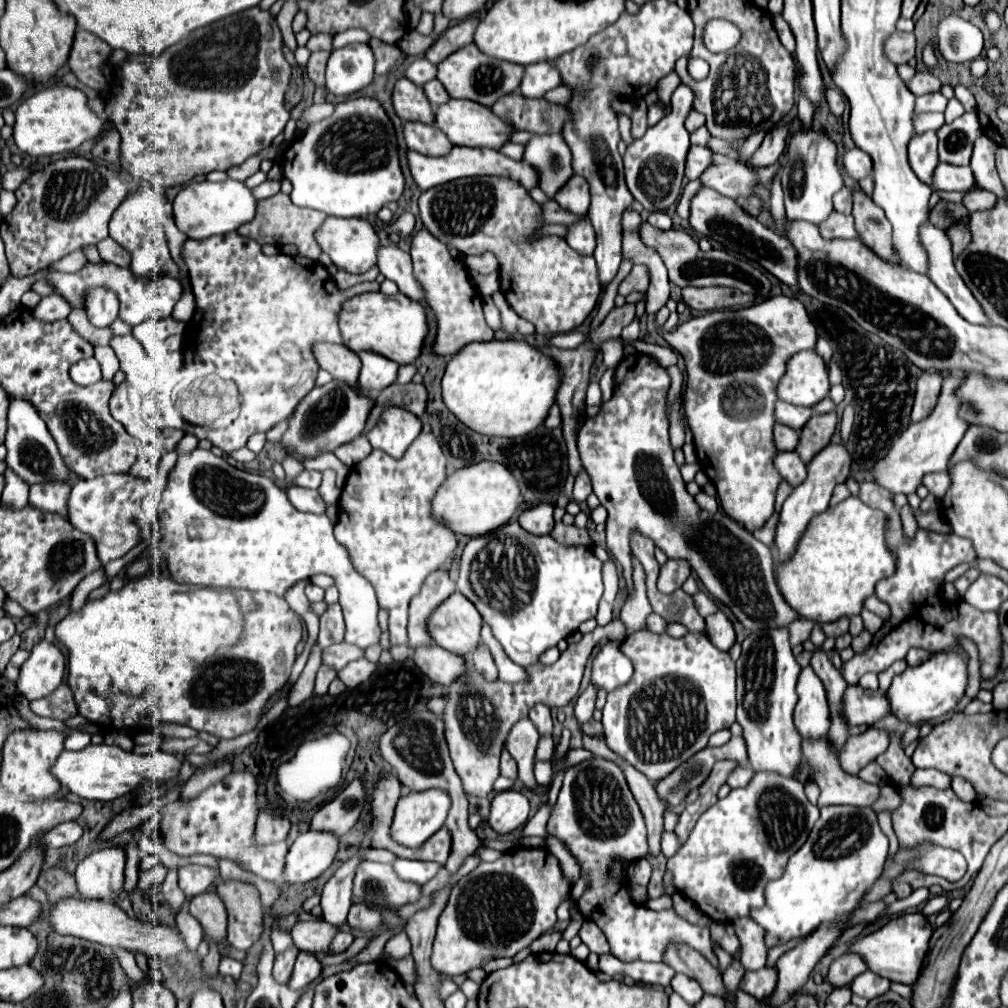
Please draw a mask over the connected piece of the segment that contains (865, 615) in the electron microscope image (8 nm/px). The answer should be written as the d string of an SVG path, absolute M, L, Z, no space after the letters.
M864 608L860 616L863 620L864 628L872 635L874 635L881 628L883 621L876 614Z

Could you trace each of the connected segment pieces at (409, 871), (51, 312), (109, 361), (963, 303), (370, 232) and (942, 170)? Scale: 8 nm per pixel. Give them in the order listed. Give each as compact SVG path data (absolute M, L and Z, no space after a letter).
M394 859L392 861L392 869L396 871L396 875L402 881L410 881L410 883L418 883L424 885L426 881L430 881L436 871L440 869L438 863L430 863L430 861L412 861L412 859Z
M56 293L42 297L42 301L32 309L34 319L40 319L42 323L54 323L54 321L62 321L70 315L70 307L68 303L64 303L64 299L60 299Z
M94 347L94 357L98 359L98 363L102 367L102 377L104 379L112 379L114 373L120 369L118 359L116 359L116 355L110 347Z
M928 225L928 227L924 227L924 231L920 231L920 241L924 243L928 257L930 257L928 277L932 279L932 283L950 299L954 309L968 323L992 327L992 321L988 319L988 315L984 313L980 303L976 303L974 295L970 293L966 283L960 279L960 275L954 269L952 243L950 243L948 235L942 229Z
M328 217L324 221L324 227L320 227L320 231L316 233L316 239L322 247L322 251L326 251L332 259L332 263L338 269L344 269L348 273L366 273L368 269L372 269L378 261L378 247L380 247L380 239L374 231L374 227L366 221L366 219L338 219L338 217Z
M938 163L932 177L932 189L940 191L966 191L974 187L970 167L954 167L946 163Z

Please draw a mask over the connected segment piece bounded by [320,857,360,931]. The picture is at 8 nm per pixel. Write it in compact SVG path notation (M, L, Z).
M358 857L346 861L332 875L332 879L324 885L324 891L322 891L320 905L324 911L324 921L330 923L332 927L336 927L336 931L340 931L340 927L346 923L348 909L352 905L352 901L350 901L350 897L352 897L352 875L354 875L358 861L360 861Z

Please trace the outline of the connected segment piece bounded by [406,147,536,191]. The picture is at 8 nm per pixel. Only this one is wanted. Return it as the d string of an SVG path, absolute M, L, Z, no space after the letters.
M452 147L452 151L448 155L442 157L428 157L428 155L420 155L416 151L408 151L406 153L408 159L408 169L412 173L412 179L416 181L416 185L422 191L428 191L436 185L460 179L460 177L476 177L476 175L500 175L500 177L510 177L520 181L526 189L536 185L536 173L532 171L532 167L528 167L528 163L522 161L512 161L506 155L498 153L496 149L468 149L468 147Z

